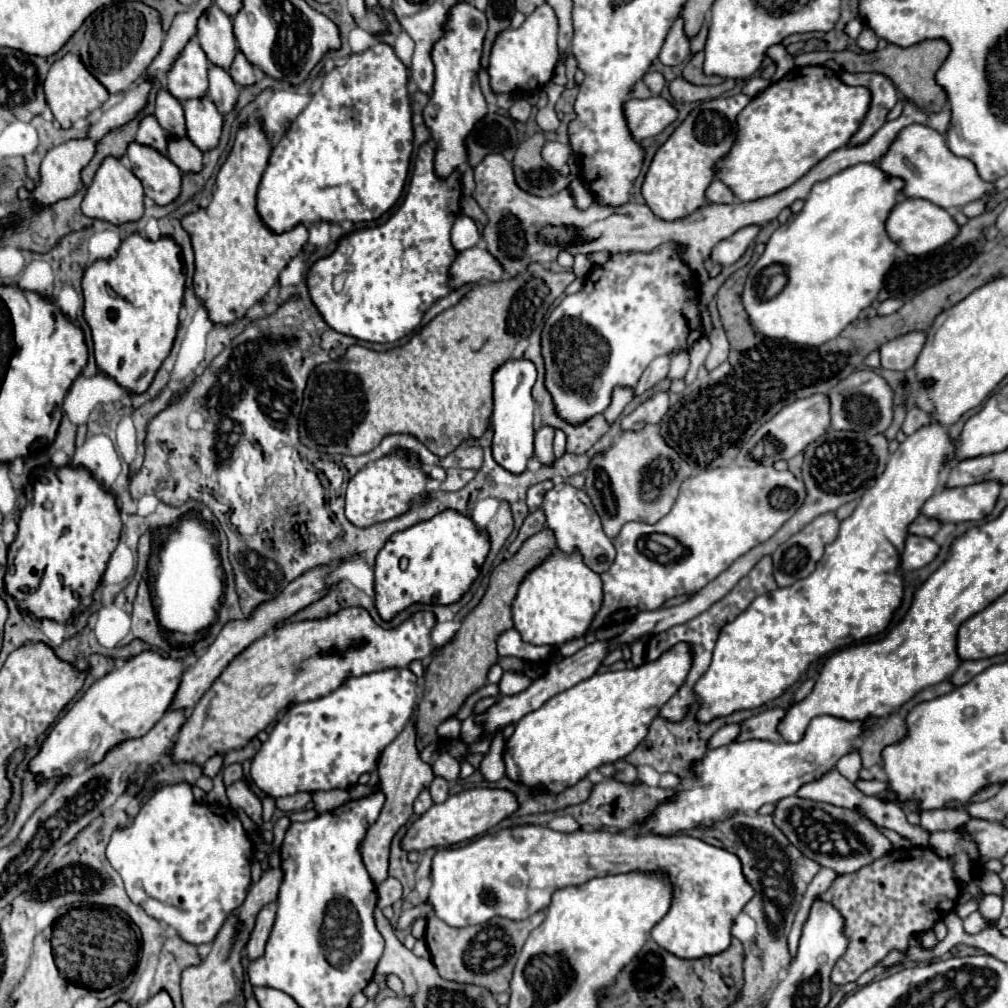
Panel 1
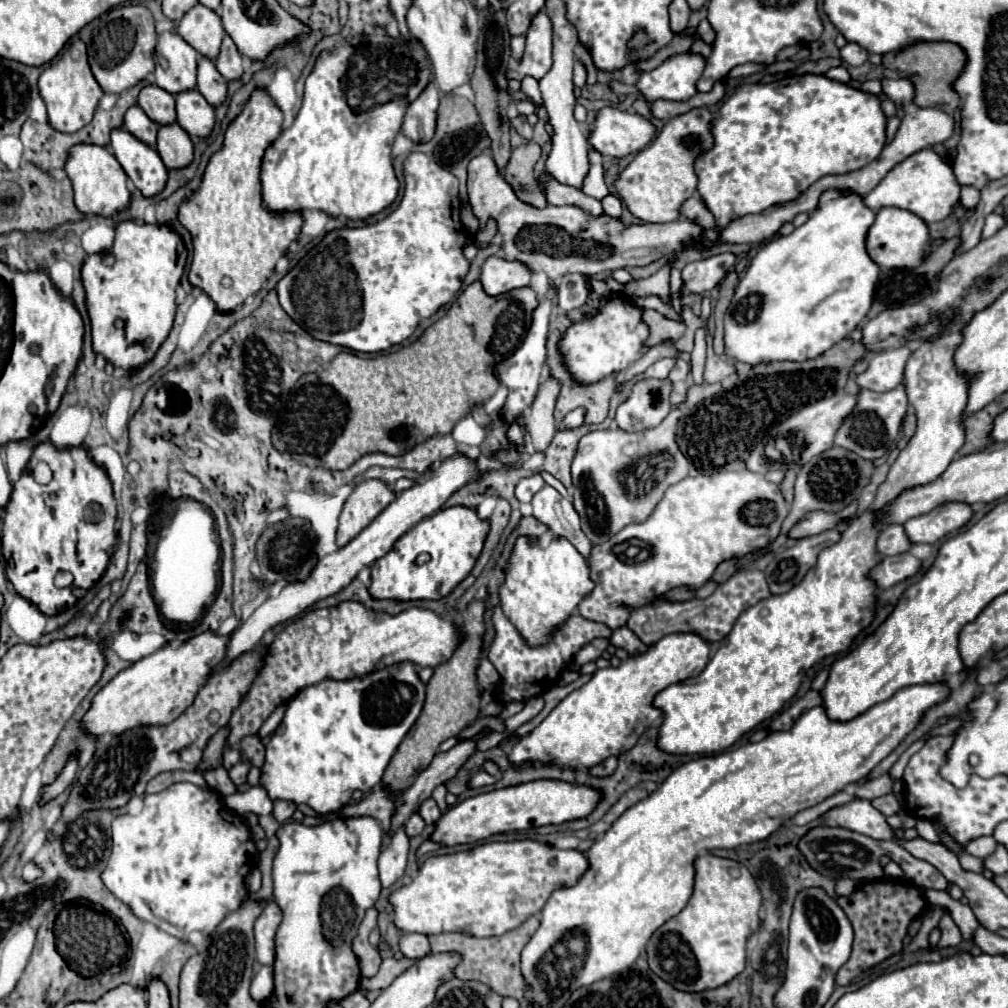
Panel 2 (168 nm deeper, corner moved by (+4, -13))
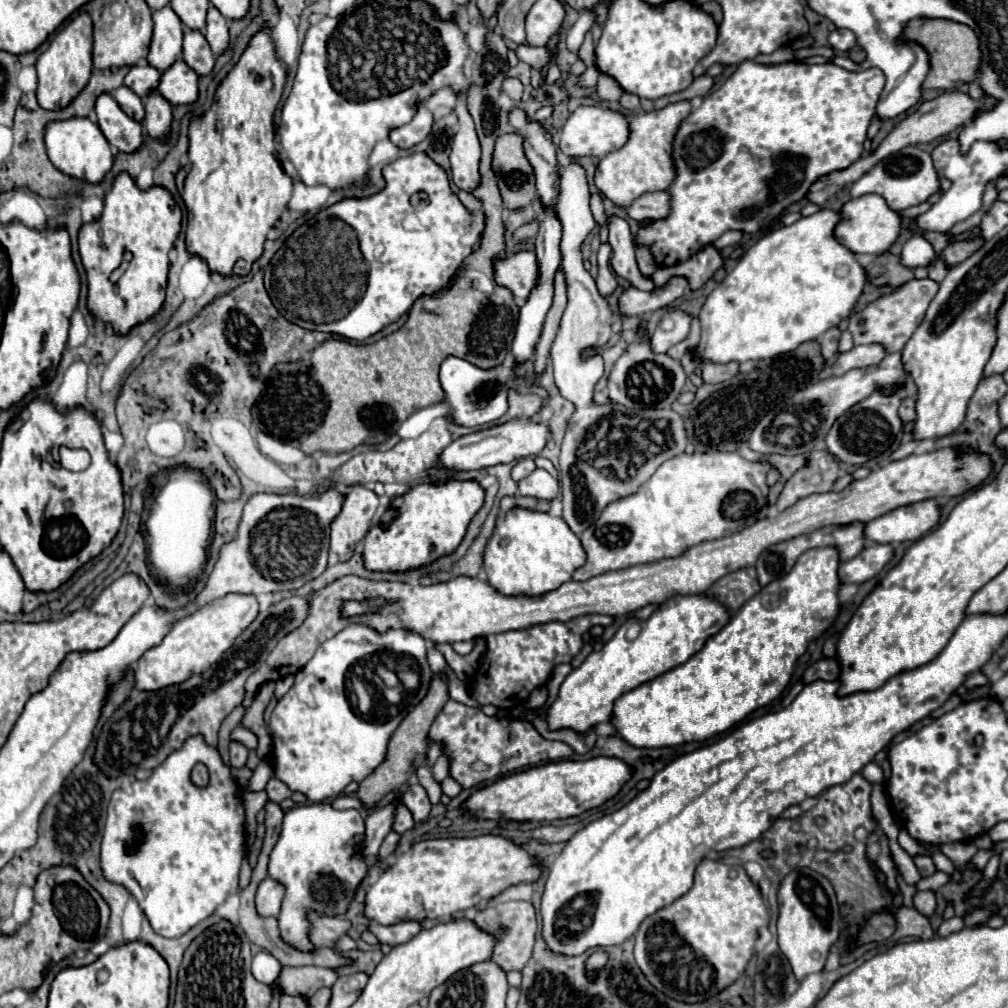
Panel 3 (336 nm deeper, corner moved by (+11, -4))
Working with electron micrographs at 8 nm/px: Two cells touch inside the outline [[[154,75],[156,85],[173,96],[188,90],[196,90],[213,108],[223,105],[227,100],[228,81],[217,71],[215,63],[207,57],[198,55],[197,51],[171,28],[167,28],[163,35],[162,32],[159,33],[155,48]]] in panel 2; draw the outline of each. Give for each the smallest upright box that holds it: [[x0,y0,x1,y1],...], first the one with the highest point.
[[155,31,198,96],[197,56,228,108]]

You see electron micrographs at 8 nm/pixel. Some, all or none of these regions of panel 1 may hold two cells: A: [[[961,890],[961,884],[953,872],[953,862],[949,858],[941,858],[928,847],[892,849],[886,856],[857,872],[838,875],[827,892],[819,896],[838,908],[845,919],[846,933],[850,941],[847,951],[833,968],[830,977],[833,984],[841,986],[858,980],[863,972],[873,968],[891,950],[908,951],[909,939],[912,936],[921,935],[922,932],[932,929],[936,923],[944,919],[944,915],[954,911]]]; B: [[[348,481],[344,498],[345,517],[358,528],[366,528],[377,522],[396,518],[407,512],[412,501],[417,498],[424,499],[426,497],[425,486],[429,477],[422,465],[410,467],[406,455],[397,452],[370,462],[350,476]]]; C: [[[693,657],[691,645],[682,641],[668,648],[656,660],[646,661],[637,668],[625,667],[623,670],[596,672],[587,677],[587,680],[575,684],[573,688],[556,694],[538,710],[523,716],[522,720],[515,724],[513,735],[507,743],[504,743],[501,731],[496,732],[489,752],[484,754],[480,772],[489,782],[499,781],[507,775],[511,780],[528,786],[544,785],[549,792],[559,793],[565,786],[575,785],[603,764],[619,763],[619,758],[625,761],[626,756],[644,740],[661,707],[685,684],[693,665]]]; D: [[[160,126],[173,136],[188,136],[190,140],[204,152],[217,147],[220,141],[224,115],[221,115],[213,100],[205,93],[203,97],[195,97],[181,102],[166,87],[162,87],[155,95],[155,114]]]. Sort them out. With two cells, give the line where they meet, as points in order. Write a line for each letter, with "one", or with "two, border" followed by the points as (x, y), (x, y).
A: one
B: one
C: two, border (505, 743), (502, 756), (506, 774)
D: two, border (182, 102), (184, 119), (186, 135)

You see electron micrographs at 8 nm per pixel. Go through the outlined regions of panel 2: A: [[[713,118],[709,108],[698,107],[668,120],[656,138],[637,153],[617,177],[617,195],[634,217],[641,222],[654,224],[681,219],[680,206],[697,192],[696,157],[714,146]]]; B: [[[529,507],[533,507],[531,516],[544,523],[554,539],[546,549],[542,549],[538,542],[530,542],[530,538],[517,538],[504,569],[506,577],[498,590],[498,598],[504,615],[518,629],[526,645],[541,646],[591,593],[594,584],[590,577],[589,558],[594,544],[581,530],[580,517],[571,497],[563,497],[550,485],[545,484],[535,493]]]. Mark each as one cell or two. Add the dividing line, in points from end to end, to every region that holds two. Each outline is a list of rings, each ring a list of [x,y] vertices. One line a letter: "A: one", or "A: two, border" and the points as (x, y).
A: one
B: two, border (554, 538), (566, 538), (588, 560)

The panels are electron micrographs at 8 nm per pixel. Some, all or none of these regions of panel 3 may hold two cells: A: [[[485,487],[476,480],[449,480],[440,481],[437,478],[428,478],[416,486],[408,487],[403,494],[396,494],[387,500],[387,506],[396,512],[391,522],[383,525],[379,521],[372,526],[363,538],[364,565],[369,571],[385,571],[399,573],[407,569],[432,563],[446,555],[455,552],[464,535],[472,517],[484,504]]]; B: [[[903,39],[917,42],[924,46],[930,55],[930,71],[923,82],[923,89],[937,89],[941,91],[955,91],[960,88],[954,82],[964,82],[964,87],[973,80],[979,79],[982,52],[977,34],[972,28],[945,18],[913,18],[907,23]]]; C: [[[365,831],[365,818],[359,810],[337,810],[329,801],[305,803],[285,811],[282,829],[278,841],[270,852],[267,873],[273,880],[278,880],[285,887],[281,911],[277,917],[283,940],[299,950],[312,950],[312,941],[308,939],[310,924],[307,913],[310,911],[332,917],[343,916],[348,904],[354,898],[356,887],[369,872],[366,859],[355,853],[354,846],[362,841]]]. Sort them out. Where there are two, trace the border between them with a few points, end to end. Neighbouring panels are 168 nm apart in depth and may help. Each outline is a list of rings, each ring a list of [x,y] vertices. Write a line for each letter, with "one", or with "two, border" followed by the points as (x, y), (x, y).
A: one
B: one
C: one

